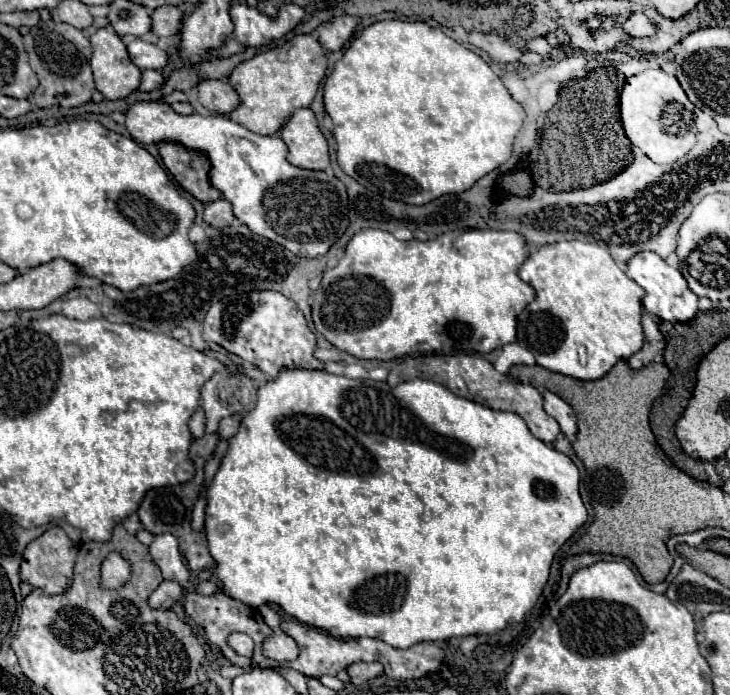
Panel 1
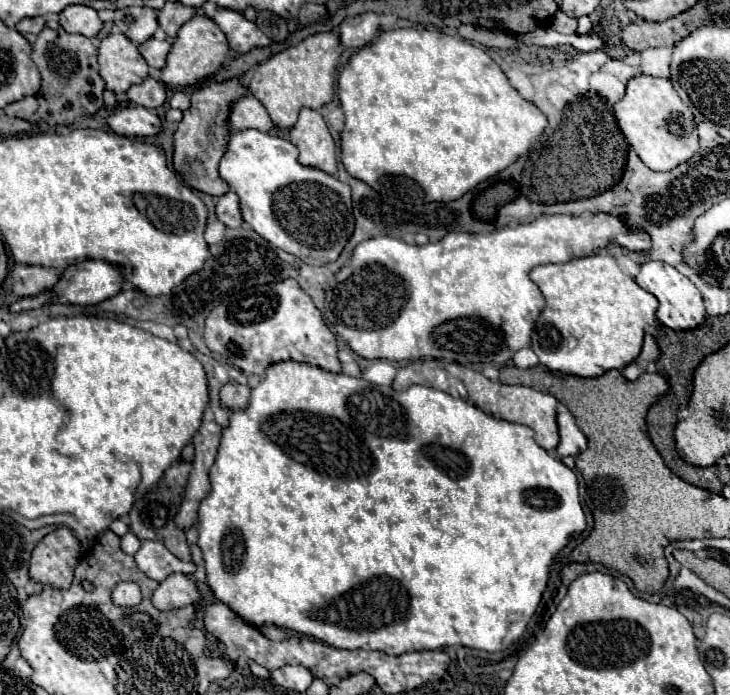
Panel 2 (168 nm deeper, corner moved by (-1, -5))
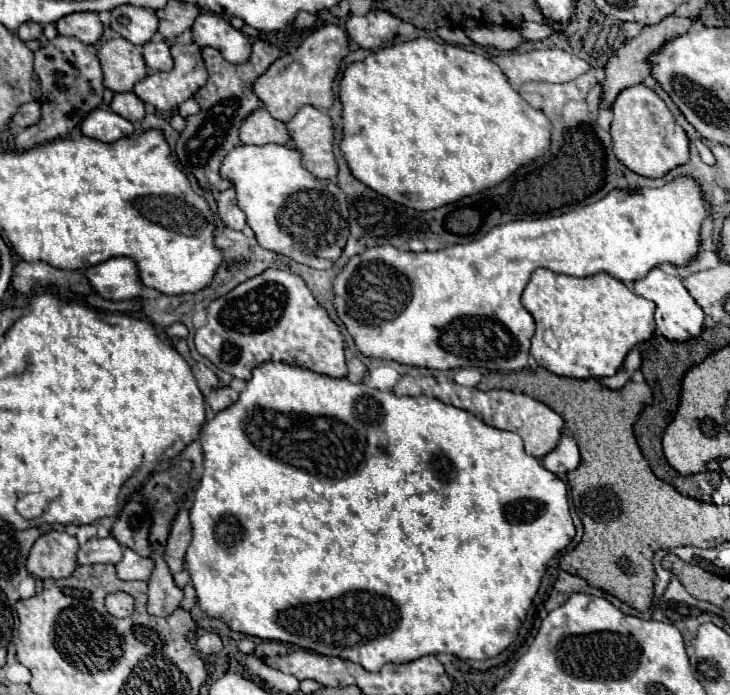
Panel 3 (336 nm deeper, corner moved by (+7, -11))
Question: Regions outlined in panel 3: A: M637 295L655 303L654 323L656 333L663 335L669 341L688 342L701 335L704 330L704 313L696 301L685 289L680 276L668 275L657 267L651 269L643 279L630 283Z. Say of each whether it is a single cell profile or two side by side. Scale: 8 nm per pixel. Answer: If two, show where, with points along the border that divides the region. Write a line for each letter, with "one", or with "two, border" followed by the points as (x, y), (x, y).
A: one

